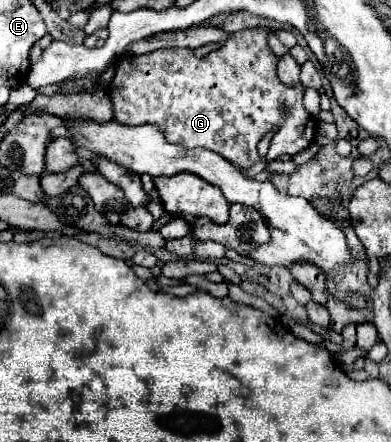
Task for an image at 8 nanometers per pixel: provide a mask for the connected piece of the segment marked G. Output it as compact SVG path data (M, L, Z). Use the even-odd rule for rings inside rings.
M251 28L251 30L241 30L241 32L235 32L229 36L229 40L215 52L207 54L205 58L197 58L193 54L193 50L187 50L187 48L163 48L159 52L149 52L149 54L143 54L143 56L121 56L115 64L115 76L111 80L111 88L109 88L109 94L111 94L111 102L113 102L113 114L115 114L115 120L119 120L121 124L127 124L127 126L141 126L141 124L153 124L157 126L165 138L173 144L181 144L185 148L197 148L197 146L203 146L207 150L213 150L217 154L221 154L223 158L227 158L229 162L233 162L235 166L239 168L251 168L255 162L271 162L283 154L297 154L301 152L303 148L307 148L313 138L315 138L315 120L309 116L309 112L303 108L303 86L285 86L279 78L277 78L277 56L273 54L273 50L269 48L267 44L267 36L271 34L269 28ZM271 132L271 146L269 146L269 152L267 156L259 156L257 152L257 142Z

